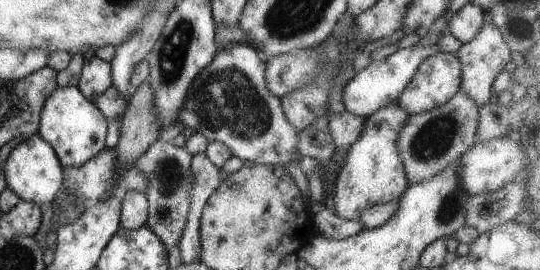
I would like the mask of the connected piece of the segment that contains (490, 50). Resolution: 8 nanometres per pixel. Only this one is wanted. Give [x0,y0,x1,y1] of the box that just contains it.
[455,23,515,107]

